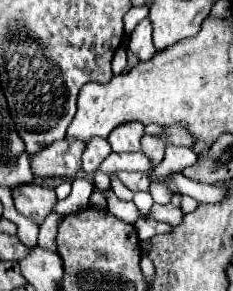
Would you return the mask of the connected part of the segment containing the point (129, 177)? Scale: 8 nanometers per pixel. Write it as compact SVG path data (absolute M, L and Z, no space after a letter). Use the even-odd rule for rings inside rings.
M118 172L116 176L132 192L146 192L150 186L150 178L144 172Z

